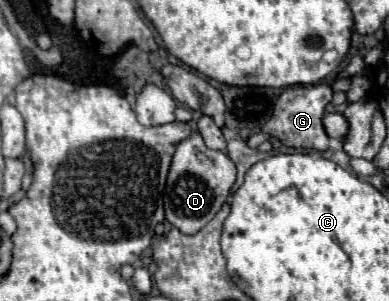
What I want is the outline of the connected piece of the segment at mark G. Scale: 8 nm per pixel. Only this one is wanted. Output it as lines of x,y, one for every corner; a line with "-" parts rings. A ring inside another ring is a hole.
313,84
313,86
283,90
275,102
273,116
263,124
261,132
281,140
281,144
289,148
315,148
321,152
327,150
329,136
323,128
323,112
325,112
325,106
331,102
331,96
333,96
333,90
329,84

